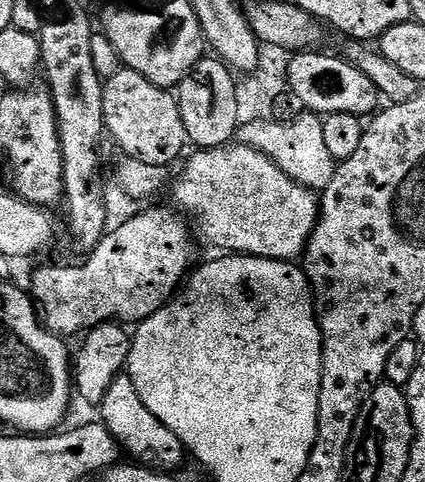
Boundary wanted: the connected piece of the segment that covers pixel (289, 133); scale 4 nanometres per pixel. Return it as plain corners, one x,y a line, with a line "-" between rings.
308,112
302,115
302,118
285,122
282,126
273,121
268,124
262,121
242,125
239,130
239,142
240,145
261,150
284,174
291,176
291,180
303,184
309,190
320,192
327,184
331,184
335,159
331,152
327,152
327,140
323,140
322,119

